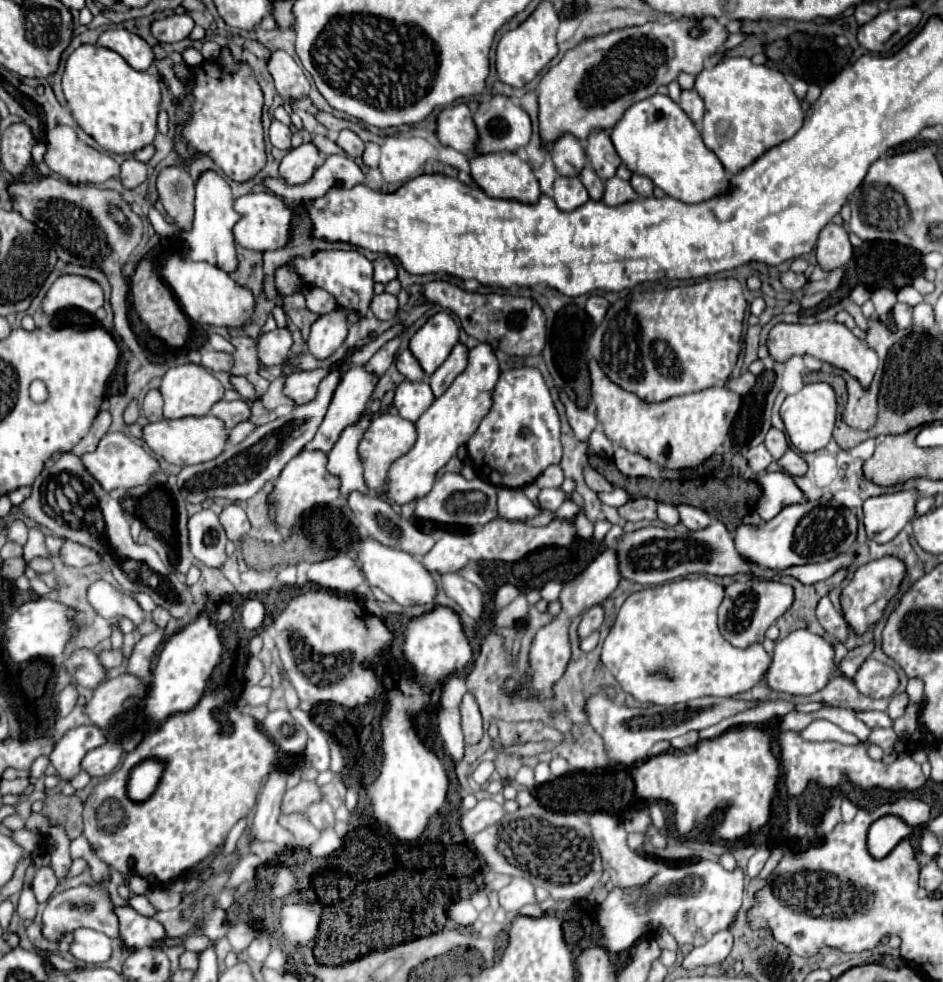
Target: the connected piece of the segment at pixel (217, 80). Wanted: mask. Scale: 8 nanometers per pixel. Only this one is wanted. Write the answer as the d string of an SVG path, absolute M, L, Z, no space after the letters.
M203 61L195 67L195 115L185 127L189 153L207 153L235 181L247 181L265 167L265 143L261 127L263 93L245 63L235 75L227 75L217 61Z

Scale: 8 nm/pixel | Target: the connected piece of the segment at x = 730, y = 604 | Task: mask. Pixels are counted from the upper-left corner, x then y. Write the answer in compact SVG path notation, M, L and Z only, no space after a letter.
M747 579L735 581L725 589L725 599L719 607L719 631L731 645L739 649L747 649L755 643L763 643L763 631L769 629L781 617L793 601L793 589L789 585L765 579Z

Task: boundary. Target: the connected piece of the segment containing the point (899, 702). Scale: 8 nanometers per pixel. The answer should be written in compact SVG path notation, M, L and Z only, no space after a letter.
M907 693L893 695L893 699L891 699L891 707L889 707L889 711L887 711L889 717L891 717L891 719L901 717L903 711L905 711L905 707L907 707L907 703L909 703L909 695L907 695Z

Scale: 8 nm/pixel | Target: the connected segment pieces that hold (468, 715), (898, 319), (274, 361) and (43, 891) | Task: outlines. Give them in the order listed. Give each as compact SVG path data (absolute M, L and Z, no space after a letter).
M467 693L461 703L461 721L463 721L463 733L465 733L465 743L473 745L483 737L483 723L481 715L477 709L475 699Z
M897 303L897 305L893 307L893 319L895 319L895 323L897 323L899 329L911 327L911 323L913 323L911 311L913 311L913 309L911 309L909 305L905 305L905 303Z
M289 329L269 331L259 339L259 345L257 345L259 361L267 367L283 365L291 355L291 345L293 345L293 339Z
M39 867L37 875L33 879L33 893L37 897L37 903L45 903L51 897L51 893L55 891L55 887L57 887L57 881L55 881L53 869L51 867Z

